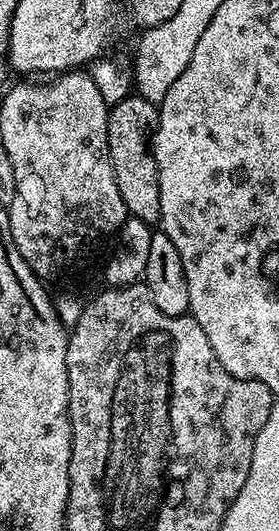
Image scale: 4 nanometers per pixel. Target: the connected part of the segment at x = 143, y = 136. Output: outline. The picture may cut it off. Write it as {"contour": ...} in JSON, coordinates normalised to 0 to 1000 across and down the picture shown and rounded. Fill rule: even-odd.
{"contour":[[[495,175],[455,179],[434,190],[394,196],[384,211],[384,271],[391,303],[405,311],[405,333],[448,379],[459,407],[502,412],[534,424],[570,420],[577,401],[577,341],[563,303],[548,290],[556,237],[570,234],[570,203],[520,190]]]}

